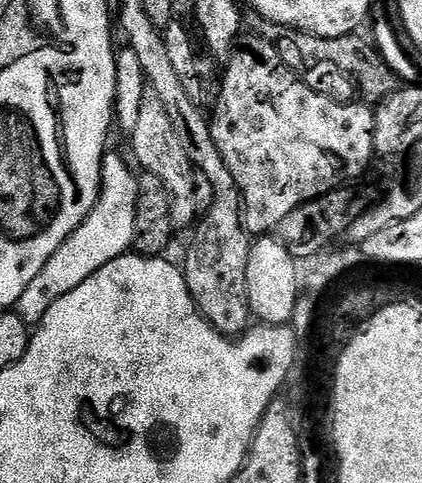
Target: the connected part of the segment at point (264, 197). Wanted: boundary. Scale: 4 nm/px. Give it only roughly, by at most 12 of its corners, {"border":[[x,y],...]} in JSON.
{"border":[[241,35],[212,137],[249,237],[343,189],[376,113]]}

